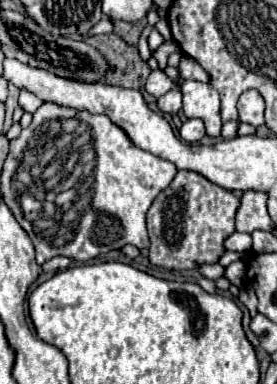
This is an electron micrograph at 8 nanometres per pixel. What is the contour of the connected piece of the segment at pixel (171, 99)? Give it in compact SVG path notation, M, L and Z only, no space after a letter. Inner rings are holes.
M179 89L168 91L165 95L157 99L157 105L163 113L171 115L177 114L182 108L182 93Z

